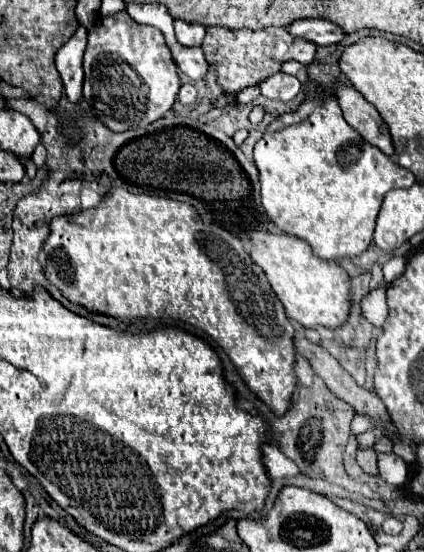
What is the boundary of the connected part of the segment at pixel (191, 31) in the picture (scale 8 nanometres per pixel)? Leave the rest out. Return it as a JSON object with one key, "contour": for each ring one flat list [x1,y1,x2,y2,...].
{"contour":[[175,20,175,36,183,46,189,46,189,48,201,46,201,42,205,40,205,34,207,34,207,26]]}

